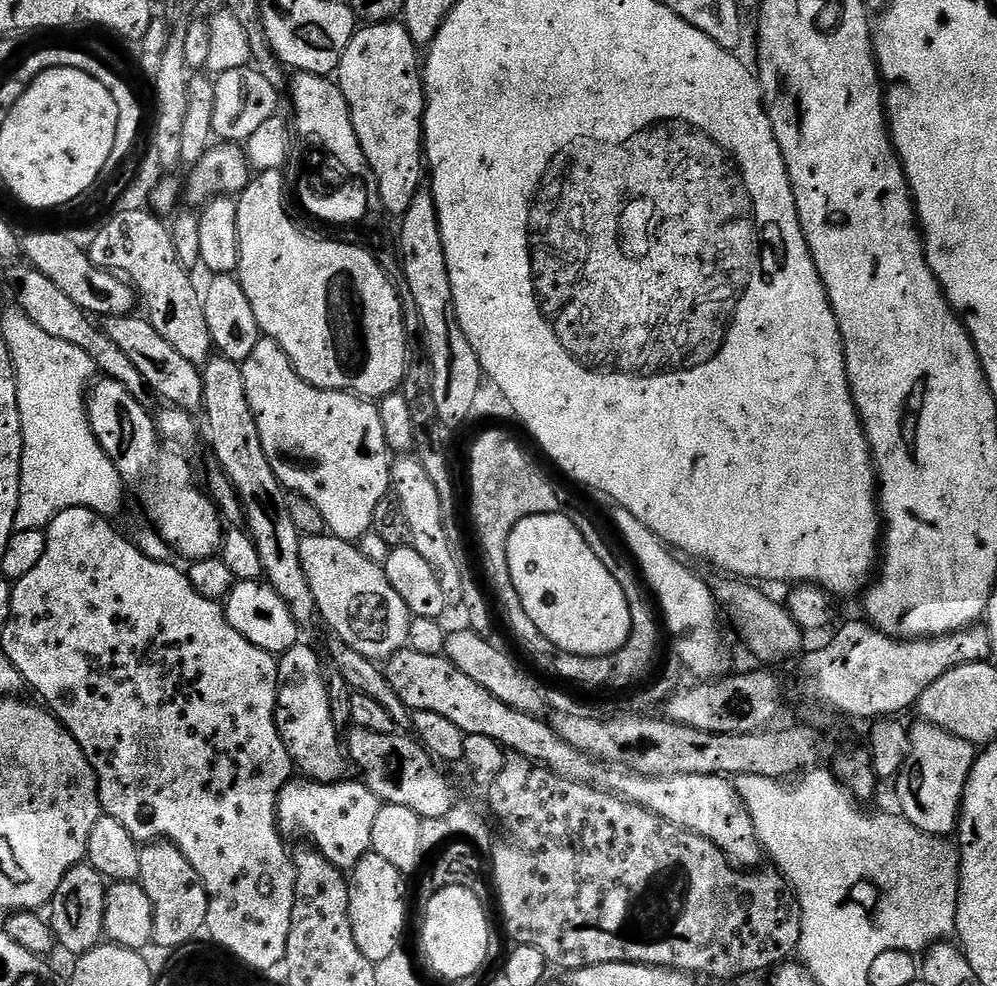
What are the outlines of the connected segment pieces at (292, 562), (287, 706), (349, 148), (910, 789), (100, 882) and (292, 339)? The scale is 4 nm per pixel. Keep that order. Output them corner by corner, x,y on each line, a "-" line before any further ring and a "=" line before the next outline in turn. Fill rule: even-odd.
216,354
202,365
200,377
204,395
202,416
208,419
211,455
230,482
234,482
234,490
238,490
244,507
246,531
258,546
267,583
284,599
296,623
307,626
318,615
318,609
300,565
301,534
290,519
286,490
278,482
274,470
270,470
270,458
266,458
266,450
262,450
262,438
258,438
258,426
254,422
250,402
246,402
246,382
240,365
=
297,644
277,661
279,692
276,724
287,752
291,754
293,765
303,777
313,783
339,783
347,775
348,760
340,733
330,718
326,671
322,668
319,656
306,644
=
296,72
290,80
290,93
296,103
296,128
299,135
312,137
322,141
327,149
331,149
336,158
343,161
351,172
371,177
372,171
366,162
366,154
362,154
362,142
358,142
358,134
354,134
354,122
350,118
350,106
346,106
346,98
342,94
339,83
335,79
=
923,722
911,725
910,754
904,763
904,768
894,781
896,800
900,803
899,815
903,816
905,820
909,820
914,826
918,826
918,830
922,830
926,834
951,837
957,831
960,822
960,803
964,801
964,791
977,755
977,745
966,742
938,726
=
88,862
76,864
62,878
62,886
54,894
50,905
50,925
55,943
79,958
85,952
97,947
104,936
104,911
106,910
105,877
101,876
=
277,170
275,172
262,172
256,175
253,175
249,179
248,185
244,187
244,191
240,193
238,199
236,200
236,209
238,210
238,242
240,243
240,267
238,269
238,279
242,290
246,290
246,298
250,302
250,307
254,310
254,318
258,318
258,326
260,327
261,333
267,339
278,342
278,346
286,353
290,358
290,362
294,366
294,370
298,373
301,378
303,378
307,384
312,385
313,388
325,388
331,392
353,392
355,396
363,396
366,400
371,400
373,402
379,402
384,399
385,396
390,396
401,391
401,384
404,380
404,375
407,372
408,364
408,350
407,350
407,338
403,330
403,310
400,305
399,295
396,293
396,288
393,286
391,281
388,280
387,274
382,270
382,266
376,261
375,256
367,248
359,248
356,244
339,244
336,240
316,240
312,244
312,252
308,252
308,240
303,236
302,233
296,232
296,224
294,221
288,217
288,212
284,209
284,184
286,188
286,176
283,171
-
272,232
276,235
276,248
280,252
272,252

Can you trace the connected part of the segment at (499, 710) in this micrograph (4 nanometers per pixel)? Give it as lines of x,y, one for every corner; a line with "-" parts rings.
403,647
393,656
389,656
386,661
386,671
390,686
394,686
394,694
406,702
406,706
413,712
430,710
434,714
442,714
442,718
447,718
449,722
454,722
458,730
462,730
465,736
482,734
486,738
494,738
508,752
522,754
528,760
533,760
535,764
549,768
550,771
558,773
560,776
570,778
574,782
591,784
597,788
602,788
610,792
615,792
623,800
629,800
632,804
642,806
651,812
657,812
666,822
677,824
680,828
690,830
723,850
725,858
733,864
735,868
741,870
756,870
761,867
760,859
765,859
764,847
760,845
758,830
754,830
754,818
750,818
750,810
746,802
738,794
735,783
731,779
722,776
699,776
698,774
678,774
677,776
640,776
637,772
629,772
622,768
609,766
603,760
596,760
590,754
570,746
557,734
555,727
551,723
547,724
540,716
527,716
524,712
516,712
506,702
494,698
486,686
478,686
474,678
462,674
458,666
454,666
448,661
448,657
435,656
434,654
418,654
410,647

